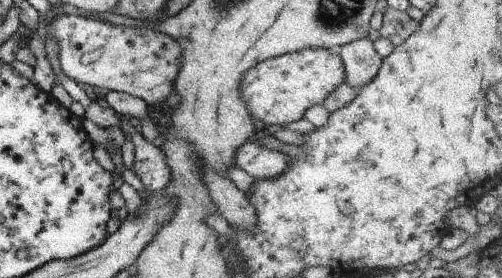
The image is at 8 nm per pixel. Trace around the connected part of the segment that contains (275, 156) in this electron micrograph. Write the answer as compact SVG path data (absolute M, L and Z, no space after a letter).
M259 139L245 142L235 153L235 166L258 179L275 179L294 159L262 145Z

